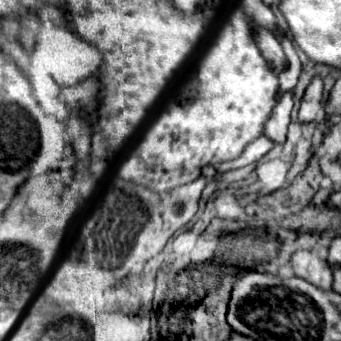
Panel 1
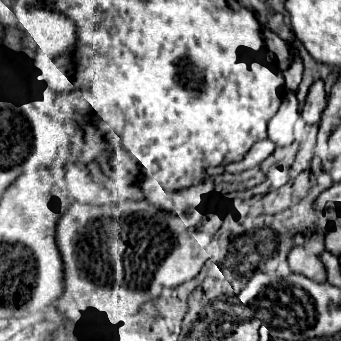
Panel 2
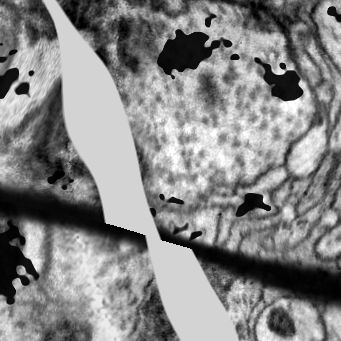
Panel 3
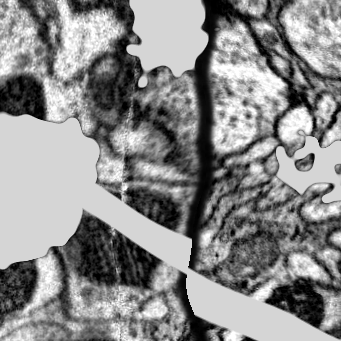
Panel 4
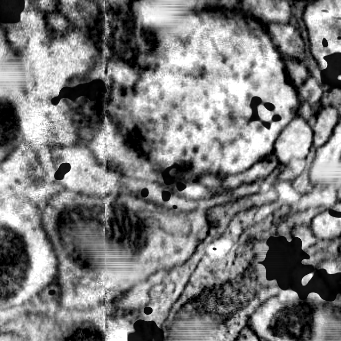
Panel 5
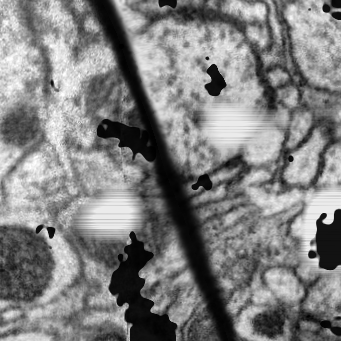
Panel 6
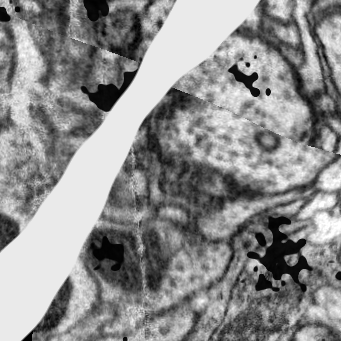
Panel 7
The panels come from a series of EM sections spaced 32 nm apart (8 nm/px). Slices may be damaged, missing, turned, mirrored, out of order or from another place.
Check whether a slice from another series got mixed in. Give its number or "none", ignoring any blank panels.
none

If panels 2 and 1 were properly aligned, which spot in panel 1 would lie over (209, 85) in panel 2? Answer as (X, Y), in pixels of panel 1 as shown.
(197, 82)

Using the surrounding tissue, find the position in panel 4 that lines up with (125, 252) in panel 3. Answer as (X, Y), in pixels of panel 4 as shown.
(161, 292)

